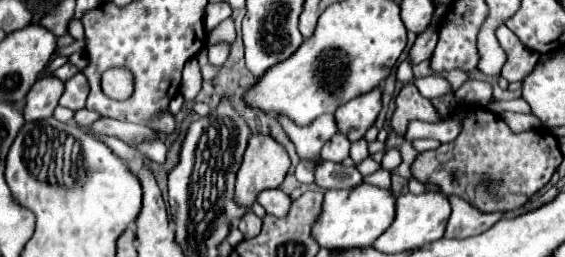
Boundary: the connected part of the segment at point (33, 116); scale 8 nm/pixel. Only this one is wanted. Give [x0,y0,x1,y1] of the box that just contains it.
[24,78,64,122]

